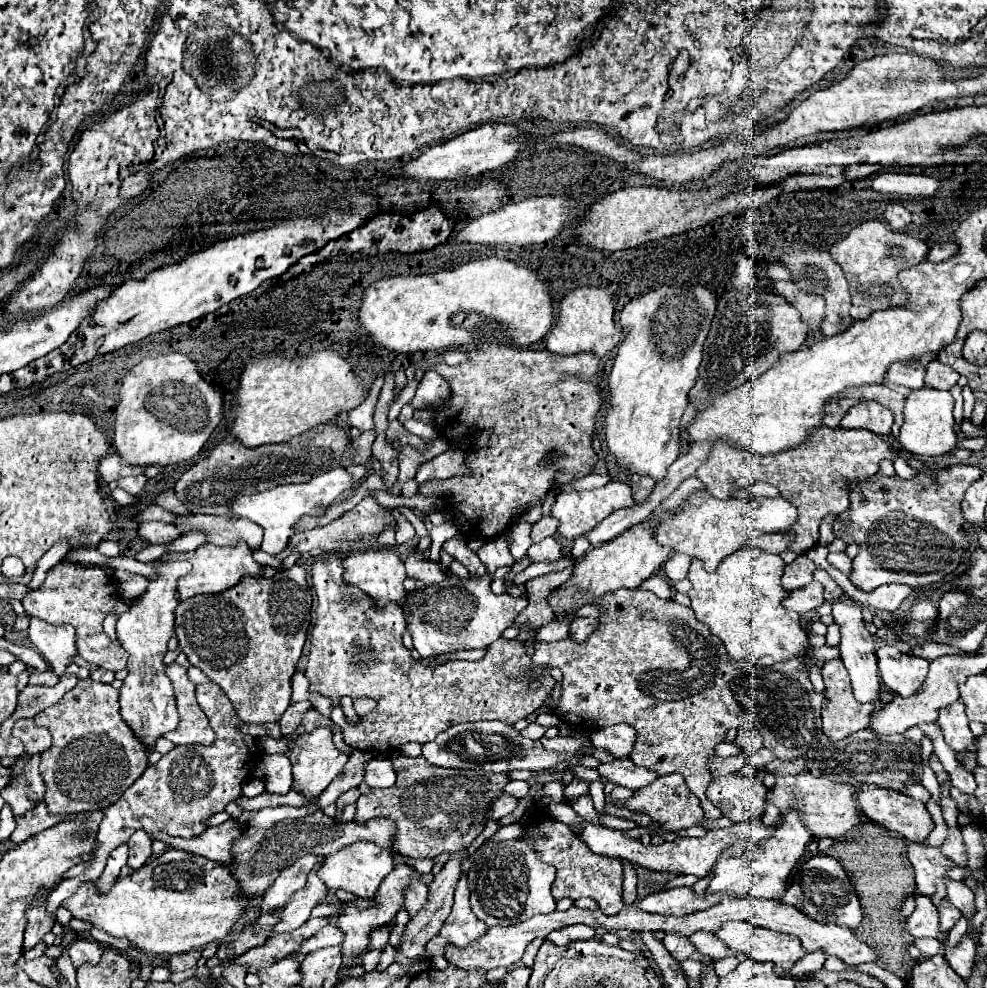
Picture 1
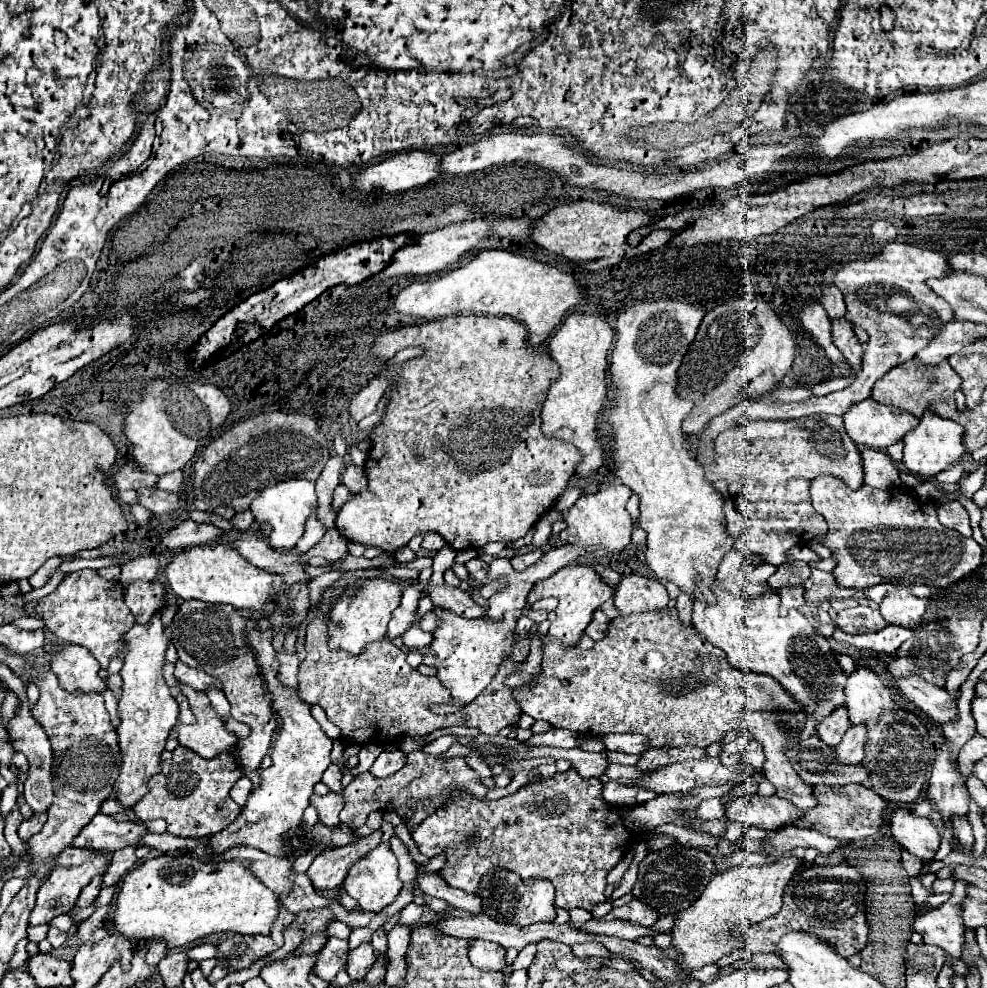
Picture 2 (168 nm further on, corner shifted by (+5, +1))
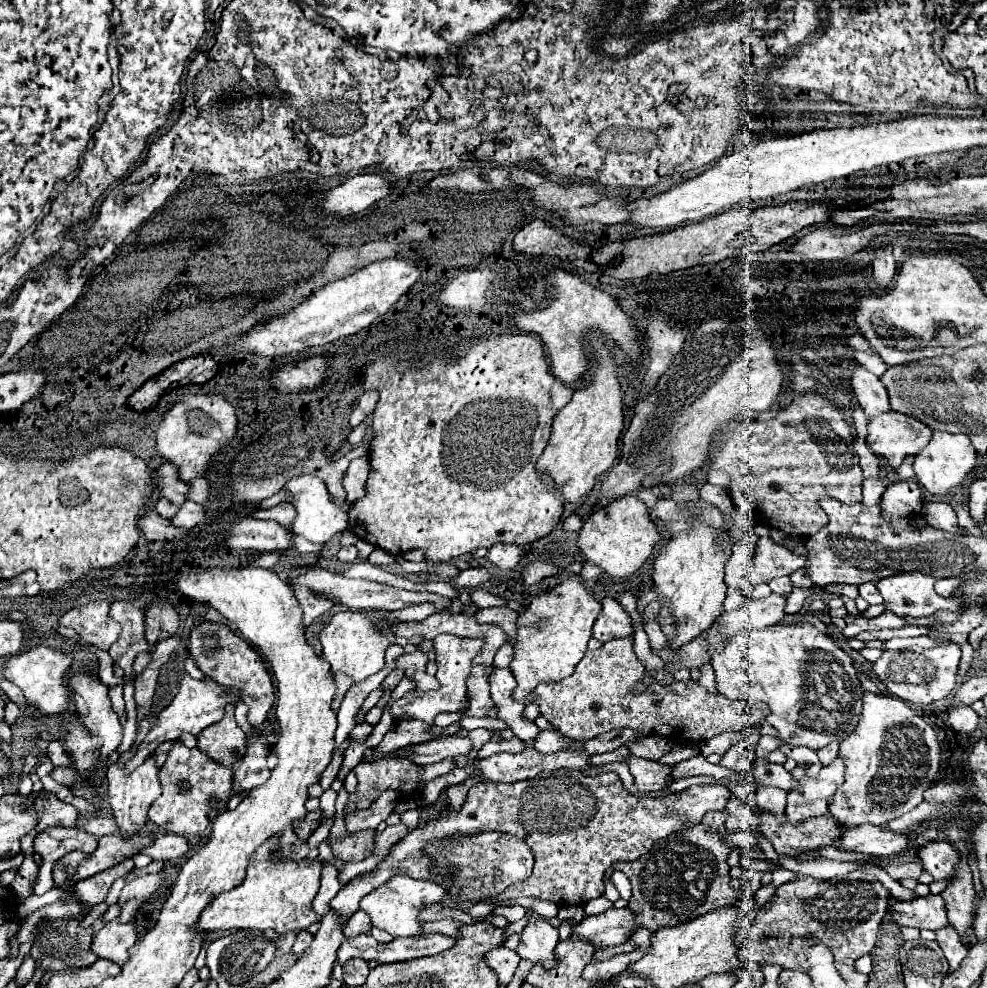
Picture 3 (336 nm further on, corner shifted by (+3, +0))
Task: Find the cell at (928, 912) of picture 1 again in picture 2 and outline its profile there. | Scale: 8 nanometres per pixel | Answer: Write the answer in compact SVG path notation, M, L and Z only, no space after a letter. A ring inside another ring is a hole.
M955 880L955 890L949 902L941 908L915 916L915 932L923 936L927 944L941 946L949 958L959 958L963 948L963 918L959 914L959 900L965 898L967 882Z

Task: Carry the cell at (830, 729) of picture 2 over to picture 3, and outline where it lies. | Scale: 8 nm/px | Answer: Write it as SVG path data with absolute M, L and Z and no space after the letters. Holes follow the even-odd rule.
M833 741L833 743L829 743L827 747L819 749L819 751L817 751L817 755L819 755L821 763L823 763L823 765L827 765L829 761L833 761L833 759L837 757L837 751L839 751L839 741Z

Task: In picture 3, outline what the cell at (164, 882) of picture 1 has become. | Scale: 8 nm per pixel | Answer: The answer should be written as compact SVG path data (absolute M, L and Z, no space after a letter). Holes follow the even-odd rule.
M269 839L269 843L259 847L257 855L247 867L247 877L243 879L243 883L233 887L231 891L213 897L209 905L201 911L193 929L201 933L221 929L273 929L277 935L285 935L289 929L301 931L319 921L319 917L311 909L311 901L319 891L321 863L273 863L269 859L273 847L277 847L277 839Z

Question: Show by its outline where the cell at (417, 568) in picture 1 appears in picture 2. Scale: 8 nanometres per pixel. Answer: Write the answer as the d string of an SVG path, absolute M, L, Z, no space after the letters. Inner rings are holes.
M447 584L443 586L433 586L431 592L429 592L429 598L433 600L435 606L439 608L445 608L445 610L451 610L463 618L481 618L487 614L487 608L485 606L479 606L475 604L465 590L459 590L459 588L451 588Z

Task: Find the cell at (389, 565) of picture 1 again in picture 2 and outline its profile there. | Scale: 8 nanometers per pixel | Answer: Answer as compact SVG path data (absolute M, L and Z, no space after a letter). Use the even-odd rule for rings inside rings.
M355 580L349 588L351 594L341 596L341 600L331 610L331 624L329 624L329 648L331 650L345 650L347 654L361 654L367 644L379 640L387 632L387 624L393 618L395 608L401 602L401 588L405 582L395 580Z

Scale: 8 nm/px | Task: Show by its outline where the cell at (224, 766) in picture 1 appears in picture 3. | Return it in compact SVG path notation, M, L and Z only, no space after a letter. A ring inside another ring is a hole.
M177 741L173 745L165 765L163 765L163 793L149 807L149 819L155 825L159 825L165 833L175 833L175 835L183 835L183 837L185 835L203 835L207 825L209 825L209 815L213 813L213 809L219 811L219 813L225 811L231 795L233 795L233 769L223 767L223 765L215 763L213 759L209 759L199 749L189 749L189 747L185 747Z

